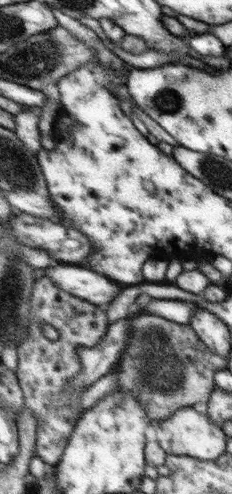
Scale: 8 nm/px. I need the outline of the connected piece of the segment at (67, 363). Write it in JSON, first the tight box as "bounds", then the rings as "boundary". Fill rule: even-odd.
{"bounds":[16,276,111,466],"boundary":[[[43,276],[35,282],[30,306],[33,318],[28,326],[28,337],[18,346],[16,375],[23,392],[23,406],[29,408],[37,420],[37,457],[47,465],[56,466],[62,459],[70,435],[82,417],[82,392],[71,391],[69,384],[82,370],[80,349],[93,348],[106,341],[111,326],[111,314],[103,305],[87,302],[63,290],[51,278]],[[42,324],[51,324],[61,336],[59,342],[43,335]]]}

